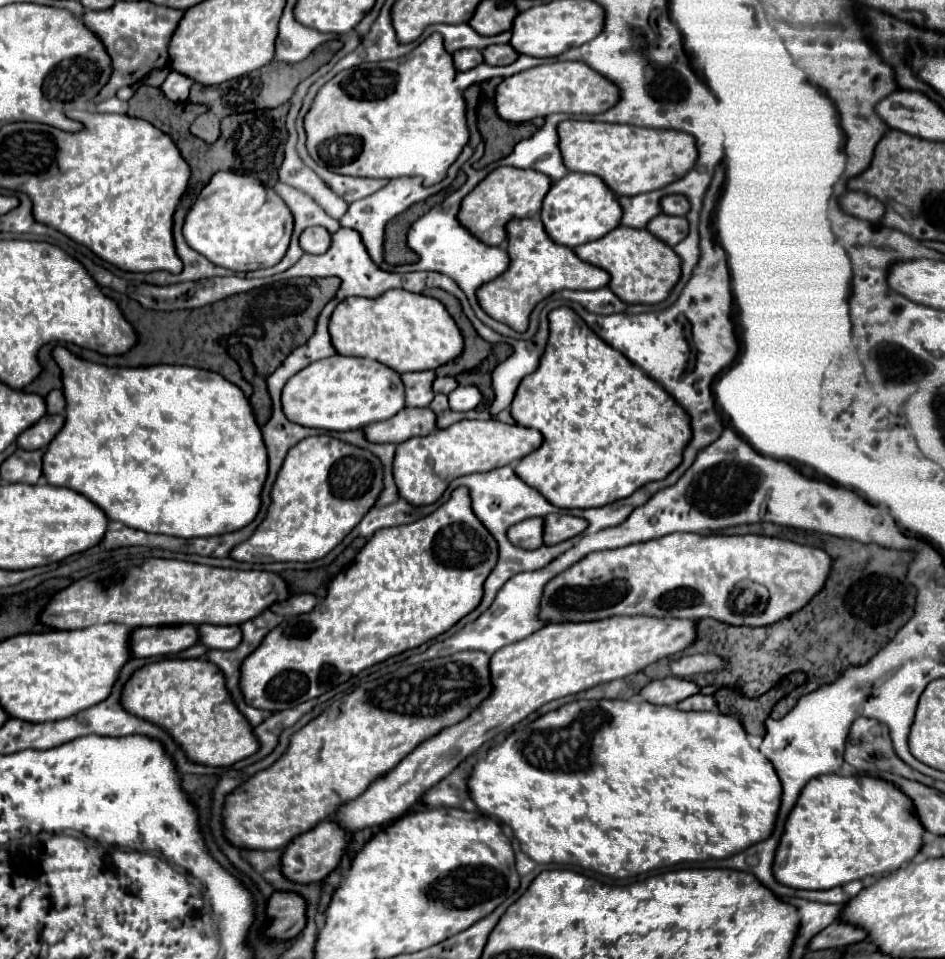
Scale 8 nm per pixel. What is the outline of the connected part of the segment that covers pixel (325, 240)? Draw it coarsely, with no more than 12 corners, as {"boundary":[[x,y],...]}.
{"boundary":[[321,226],[307,228],[299,246],[307,254],[323,254],[331,234]]}

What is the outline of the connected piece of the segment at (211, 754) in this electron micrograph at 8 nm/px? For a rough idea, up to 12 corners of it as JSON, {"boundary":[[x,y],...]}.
{"boundary":[[209,660],[135,670],[121,706],[195,764],[231,766],[259,742]]}

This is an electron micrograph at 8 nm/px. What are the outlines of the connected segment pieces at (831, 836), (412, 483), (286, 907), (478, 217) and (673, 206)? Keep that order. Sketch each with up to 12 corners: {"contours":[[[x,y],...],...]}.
{"contours":[[[817,776],[773,876],[829,890],[901,868],[925,830],[893,784]],[[461,420],[397,446],[403,500],[425,506],[451,480],[537,450],[533,428]],[[275,892],[263,938],[291,940],[305,926],[305,900]],[[495,168],[461,202],[457,220],[499,246],[505,224],[533,218],[551,180]],[[681,194],[661,198],[661,212],[685,216],[689,200]]]}

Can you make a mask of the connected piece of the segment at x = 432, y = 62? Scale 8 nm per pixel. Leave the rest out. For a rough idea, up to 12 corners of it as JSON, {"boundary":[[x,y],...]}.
{"boundary":[[441,34],[321,86],[309,156],[441,182],[469,142]]}

